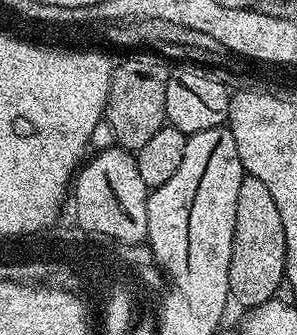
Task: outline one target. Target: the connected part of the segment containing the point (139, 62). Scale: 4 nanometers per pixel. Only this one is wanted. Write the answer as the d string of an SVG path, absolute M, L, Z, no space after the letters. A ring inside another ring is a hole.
M159 54L131 56L114 65L111 85L107 95L105 118L113 126L113 134L118 147L137 150L157 134L167 124L165 114L165 86L169 82L172 69L168 61Z

